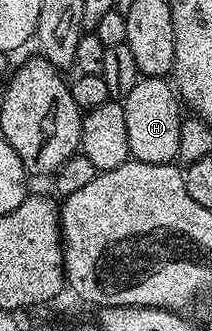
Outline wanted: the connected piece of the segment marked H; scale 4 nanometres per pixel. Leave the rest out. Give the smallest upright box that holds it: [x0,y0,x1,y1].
[122,77,184,163]

